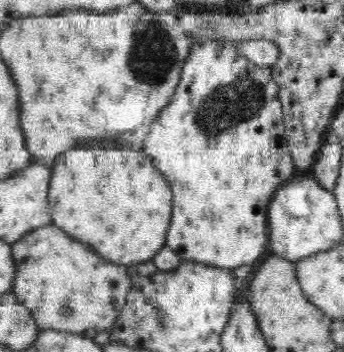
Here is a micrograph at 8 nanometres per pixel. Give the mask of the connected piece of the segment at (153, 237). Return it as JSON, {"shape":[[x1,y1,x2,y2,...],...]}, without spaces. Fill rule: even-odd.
{"shape":[[81,146,67,150,53,166,48,190,55,226,71,238,89,244,109,262,126,267,152,260,165,246,171,202,171,189,161,172,151,162,147,164,143,152,127,150,127,146]]}

